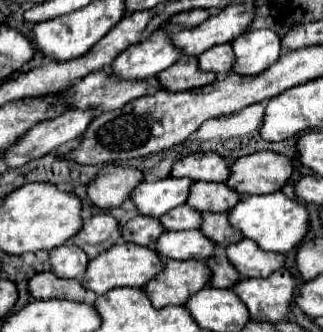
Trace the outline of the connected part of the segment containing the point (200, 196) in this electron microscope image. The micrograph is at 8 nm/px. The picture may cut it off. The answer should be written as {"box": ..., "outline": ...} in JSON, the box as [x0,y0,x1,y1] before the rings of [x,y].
{"box":[187,182,239,212],"outline":[[[195,182],[189,190],[187,204],[199,212],[227,212],[239,202],[239,194],[227,184]]]}

